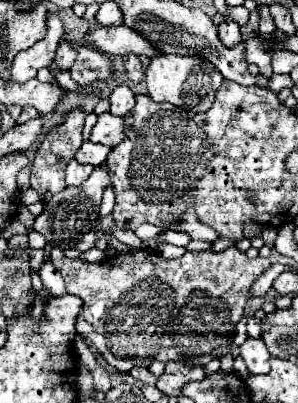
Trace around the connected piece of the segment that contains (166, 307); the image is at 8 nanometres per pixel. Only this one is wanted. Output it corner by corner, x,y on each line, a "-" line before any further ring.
229,247
223,253
187,251
177,259
165,259
153,249
139,249
135,253
119,253
101,263
69,259
61,249
53,249
51,263
63,275
67,293
83,299
83,309
75,323
77,333
117,371
149,367
153,359
163,363
177,361
207,365
209,361
231,353
235,327
243,317
249,289
253,281
271,267
269,259
249,259
237,247

